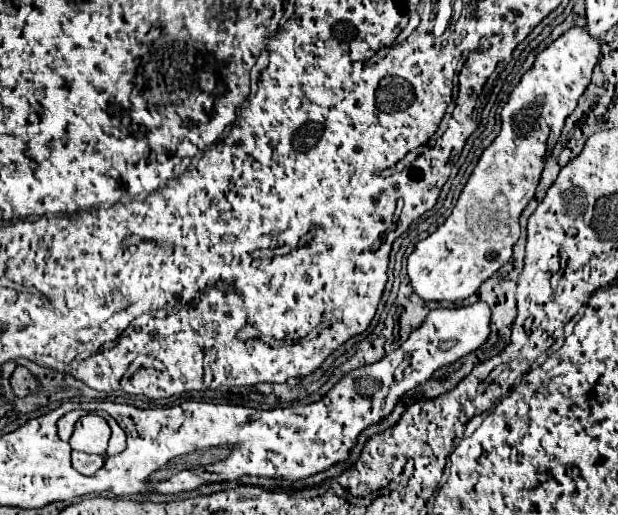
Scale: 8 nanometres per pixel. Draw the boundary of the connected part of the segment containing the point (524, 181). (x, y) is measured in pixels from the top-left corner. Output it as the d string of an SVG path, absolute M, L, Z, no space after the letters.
M570 27L556 41L552 41L544 51L536 55L534 65L522 75L520 83L512 89L508 103L502 109L502 131L494 143L484 149L476 169L472 171L468 183L464 185L452 215L424 241L420 241L408 255L408 277L416 295L424 301L462 301L468 299L486 279L490 279L508 259L512 257L512 247L520 237L518 217L534 197L534 191L544 169L544 161L554 149L566 117L576 109L580 95L586 91L592 69L600 55L600 41L586 33L586 27Z

